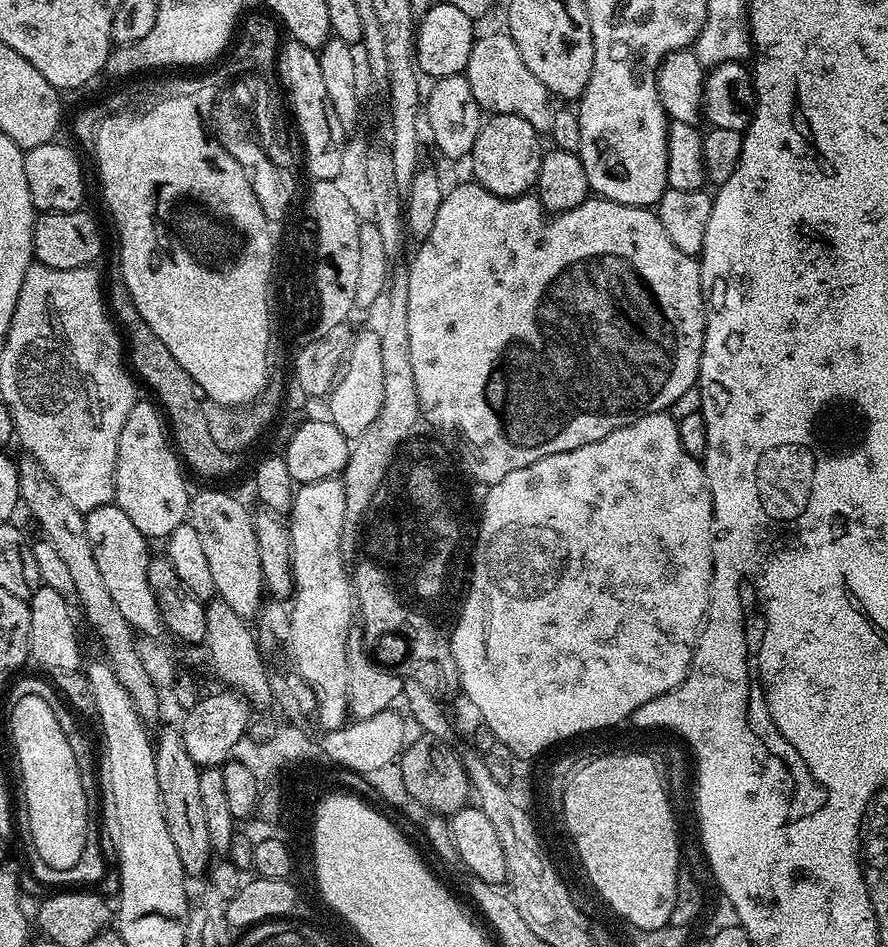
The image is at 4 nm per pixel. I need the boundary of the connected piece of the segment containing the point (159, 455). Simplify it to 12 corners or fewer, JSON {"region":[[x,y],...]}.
{"region":[[137,399],[118,434],[114,502],[144,537],[189,519],[161,409]]}

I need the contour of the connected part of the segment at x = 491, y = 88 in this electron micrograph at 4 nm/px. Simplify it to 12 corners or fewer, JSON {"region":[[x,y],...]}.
{"region":[[481,35],[466,69],[481,110],[547,133],[554,106],[511,36]]}

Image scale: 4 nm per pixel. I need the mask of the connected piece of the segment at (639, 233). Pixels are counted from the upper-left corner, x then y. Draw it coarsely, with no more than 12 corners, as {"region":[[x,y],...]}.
{"region":[[449,187],[420,416],[483,486],[697,387],[652,208]]}

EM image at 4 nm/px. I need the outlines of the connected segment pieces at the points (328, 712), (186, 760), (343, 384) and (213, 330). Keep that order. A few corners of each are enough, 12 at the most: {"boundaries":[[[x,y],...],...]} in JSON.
{"boundaries":[[[344,482],[299,485],[286,520],[290,650],[316,720],[350,716],[354,589]],[[179,727],[154,740],[166,830],[189,873],[214,860],[200,768]],[[355,333],[326,397],[327,419],[355,440],[382,409],[378,335]],[[185,97],[94,153],[126,290],[207,399],[270,375],[271,236]]]}

